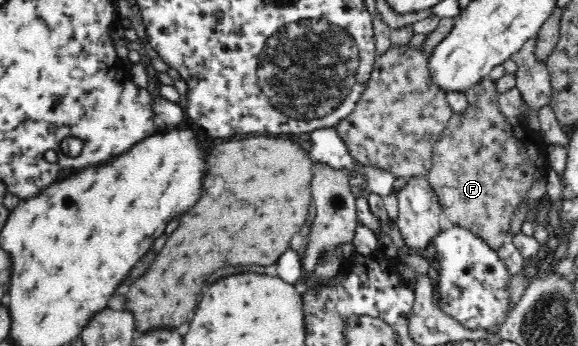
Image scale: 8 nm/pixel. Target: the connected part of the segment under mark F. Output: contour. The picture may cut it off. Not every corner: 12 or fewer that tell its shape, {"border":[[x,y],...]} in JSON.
{"border":[[489,78],[466,92],[428,182],[451,223],[495,251],[544,138],[505,116]]}

